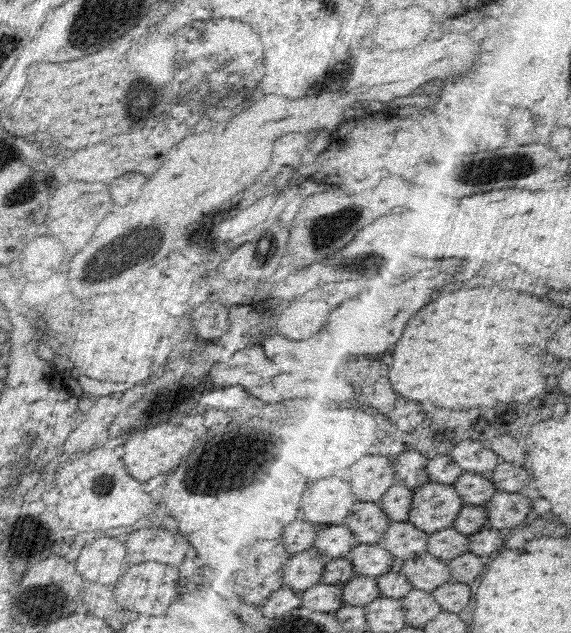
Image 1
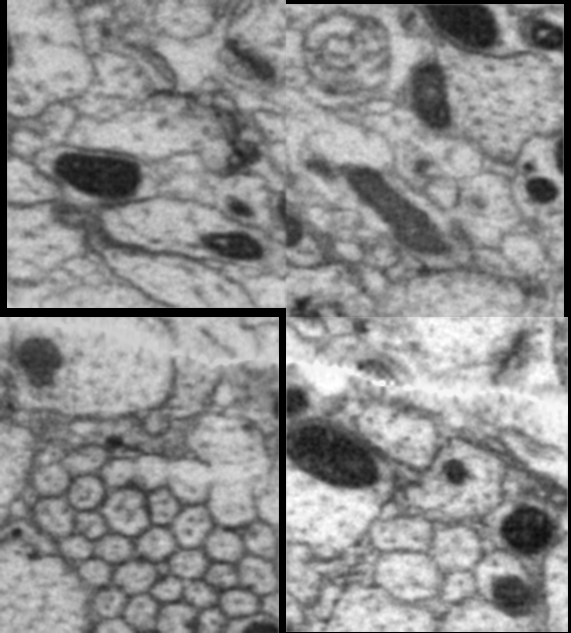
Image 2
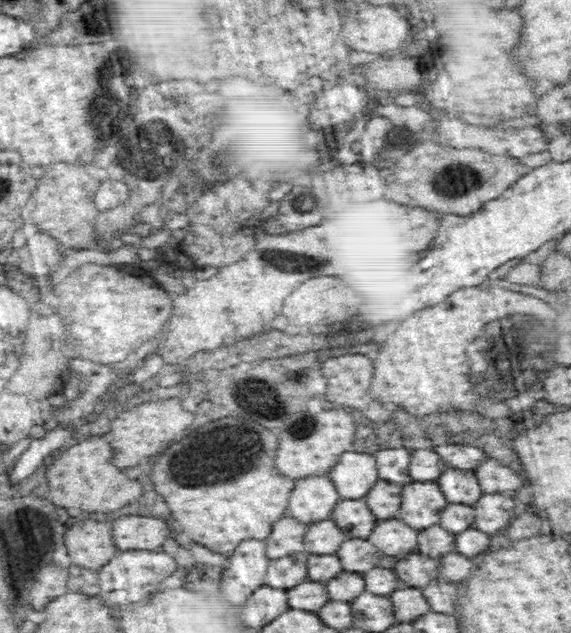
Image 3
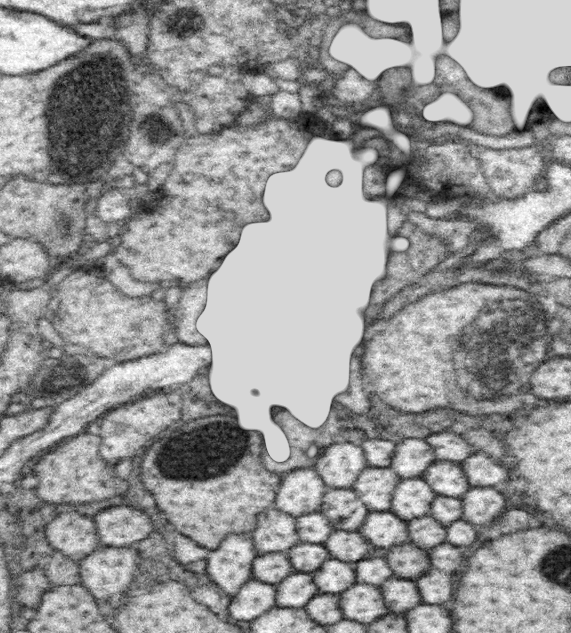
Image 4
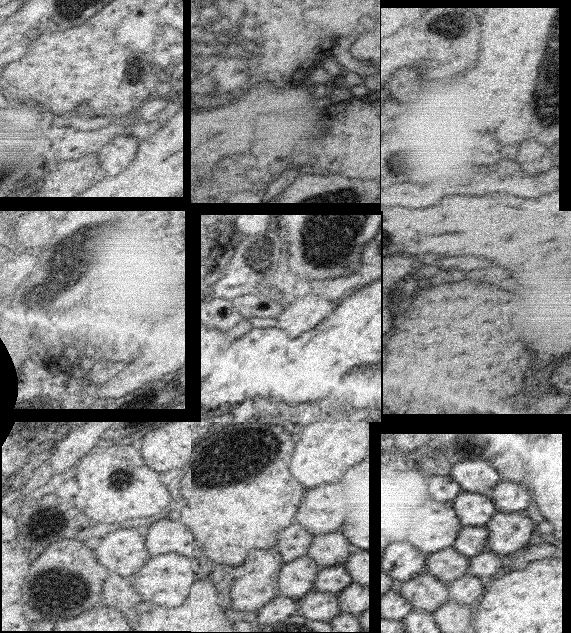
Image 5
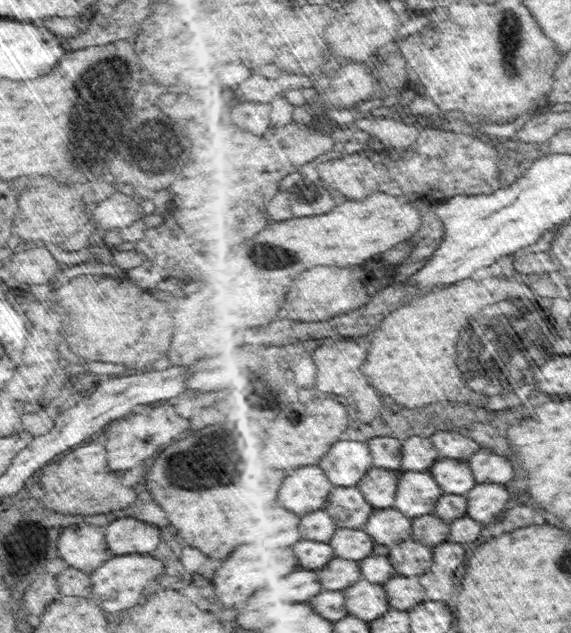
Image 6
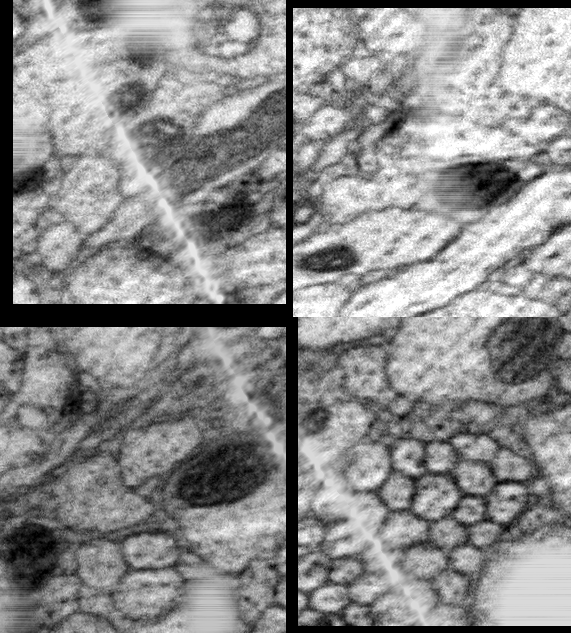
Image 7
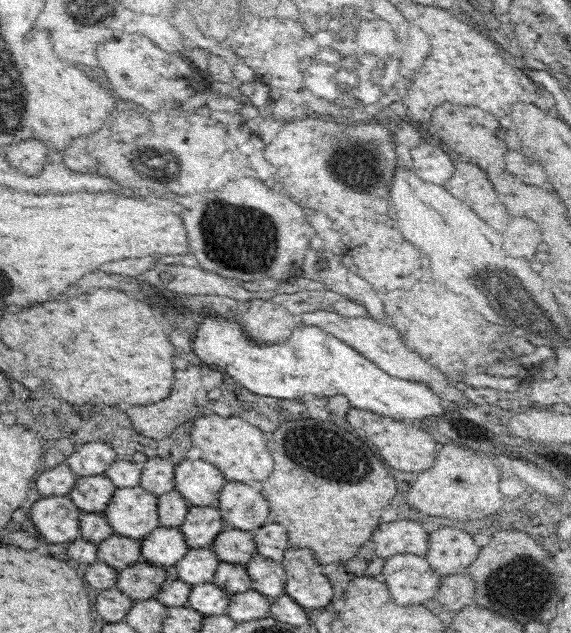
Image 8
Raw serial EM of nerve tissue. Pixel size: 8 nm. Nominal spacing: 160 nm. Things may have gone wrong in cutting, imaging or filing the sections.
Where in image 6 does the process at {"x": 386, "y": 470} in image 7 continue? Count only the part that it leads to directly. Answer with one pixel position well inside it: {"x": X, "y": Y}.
{"x": 347, "y": 463}

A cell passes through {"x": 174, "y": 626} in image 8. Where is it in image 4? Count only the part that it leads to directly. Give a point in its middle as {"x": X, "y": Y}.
{"x": 363, "y": 604}

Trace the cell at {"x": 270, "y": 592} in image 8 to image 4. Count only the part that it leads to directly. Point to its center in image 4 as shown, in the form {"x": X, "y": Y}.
{"x": 273, "y": 568}

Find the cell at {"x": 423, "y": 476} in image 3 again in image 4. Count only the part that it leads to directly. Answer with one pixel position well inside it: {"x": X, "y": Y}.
{"x": 411, "y": 458}

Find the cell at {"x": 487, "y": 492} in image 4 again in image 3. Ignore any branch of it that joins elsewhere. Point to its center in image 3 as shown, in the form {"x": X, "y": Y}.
{"x": 494, "y": 512}

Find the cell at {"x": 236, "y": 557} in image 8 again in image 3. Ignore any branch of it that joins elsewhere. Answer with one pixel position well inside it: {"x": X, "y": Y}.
{"x": 322, "y": 539}

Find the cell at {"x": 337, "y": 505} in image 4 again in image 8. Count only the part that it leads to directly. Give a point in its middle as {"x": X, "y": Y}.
{"x": 202, "y": 525}

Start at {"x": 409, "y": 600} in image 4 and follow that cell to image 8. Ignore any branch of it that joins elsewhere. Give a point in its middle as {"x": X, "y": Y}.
{"x": 146, "y": 617}

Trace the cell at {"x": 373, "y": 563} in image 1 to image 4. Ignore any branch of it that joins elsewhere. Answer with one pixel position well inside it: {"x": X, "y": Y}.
{"x": 346, "y": 546}

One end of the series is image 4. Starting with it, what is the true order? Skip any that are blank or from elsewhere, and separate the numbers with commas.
4, 6, 3, 7, 2, 1, 5, 8

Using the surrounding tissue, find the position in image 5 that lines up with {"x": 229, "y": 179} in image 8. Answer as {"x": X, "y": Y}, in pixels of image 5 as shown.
{"x": 331, "y": 168}

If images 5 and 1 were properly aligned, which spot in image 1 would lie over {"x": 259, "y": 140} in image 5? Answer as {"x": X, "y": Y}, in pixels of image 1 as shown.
{"x": 265, "y": 158}

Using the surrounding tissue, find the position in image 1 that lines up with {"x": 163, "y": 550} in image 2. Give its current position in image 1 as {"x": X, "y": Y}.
{"x": 398, "y": 544}

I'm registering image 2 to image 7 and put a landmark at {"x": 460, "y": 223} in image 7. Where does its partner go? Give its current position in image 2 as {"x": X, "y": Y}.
{"x": 127, "y": 213}

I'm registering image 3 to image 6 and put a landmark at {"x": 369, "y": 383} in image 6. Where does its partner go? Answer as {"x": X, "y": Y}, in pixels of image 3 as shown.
{"x": 370, "y": 390}

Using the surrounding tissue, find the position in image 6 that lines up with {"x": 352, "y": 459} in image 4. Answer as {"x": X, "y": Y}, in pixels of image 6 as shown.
{"x": 351, "y": 452}

